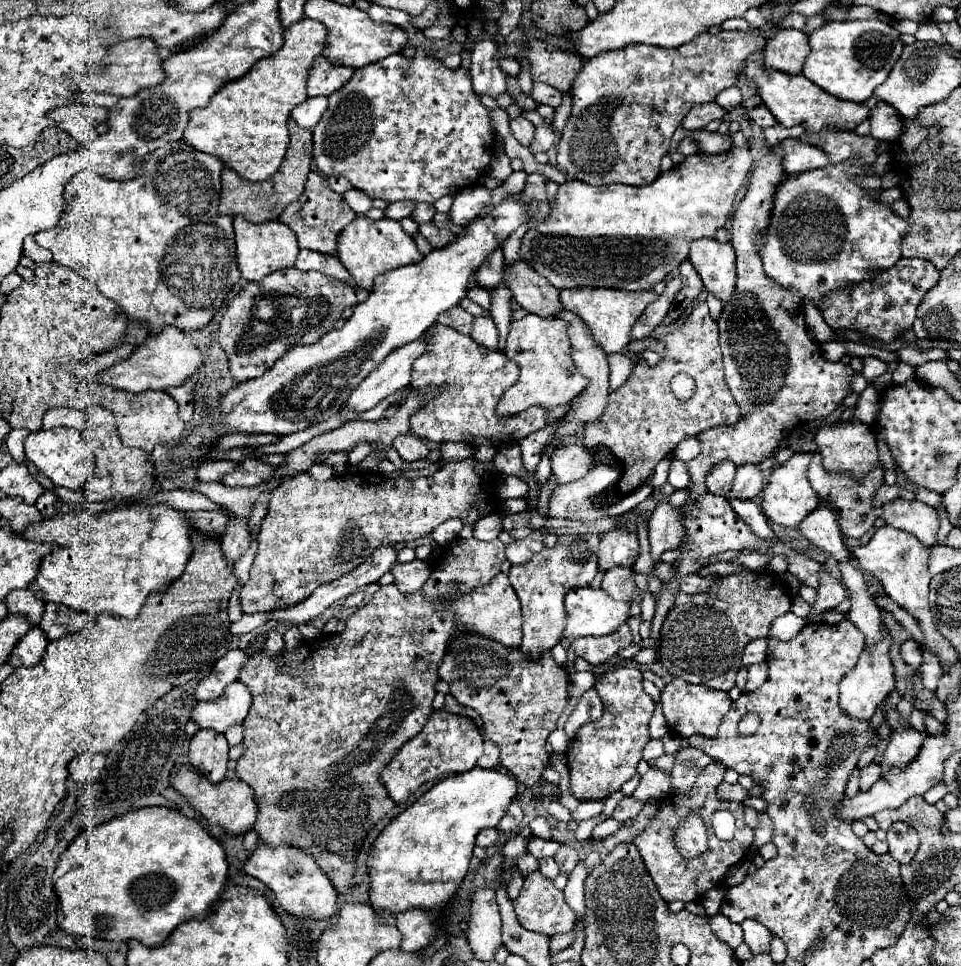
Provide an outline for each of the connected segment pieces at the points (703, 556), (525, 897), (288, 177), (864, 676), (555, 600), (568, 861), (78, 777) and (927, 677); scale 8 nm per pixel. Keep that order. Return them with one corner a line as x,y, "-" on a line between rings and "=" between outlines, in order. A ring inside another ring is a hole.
705,494
697,504
689,506
683,524
685,524
685,536
683,536
681,546
685,546
689,542
691,548
685,550
679,556
679,560
673,564
679,572
679,576
693,574
701,566
705,566
707,558
713,556
713,554
721,554
721,552
727,552
727,550
743,550
743,548
747,548
747,550
769,550
769,548
783,542
781,538
767,540
767,538
755,536
749,530
749,526
745,526
745,522
737,520
737,514
733,512
729,500
723,498
723,496
713,496
713,494
=
539,870
531,872
521,888
521,894
513,900
513,908
517,914
517,920
523,928
533,930
533,932
541,932
547,936
559,934
559,932
569,932
575,924
575,912
569,908
569,904
563,898
563,892
555,888
553,880
545,878
=
291,118
287,120
289,126
289,148
287,154
283,158
281,168
277,170
277,174
273,174
271,178
263,180
263,182
249,182
243,180
239,174
235,174
231,168
223,168
221,172
221,182
223,182
223,190
221,190
221,202
219,202
219,214
229,214
229,216
245,216
249,222
267,222
267,220
277,220
281,210
285,210
285,206
293,200
297,200
305,188
307,182
307,174
311,172
311,164
313,164
313,142
311,142
311,130
303,130
299,128
=
887,626
881,628
881,640
877,644
865,644
861,658
857,662
857,666
853,666
853,670
849,670
849,674
845,674
845,678
840,682
839,704
841,708
851,716
851,718
861,718
861,720
869,720
877,706
885,700
885,696
895,688
895,668
891,664
889,658
889,648
893,644
893,636
891,630
=
597,534
559,536
557,546
543,548
533,560
511,566
509,580
523,608
523,644
525,660
537,660
541,654
561,642
565,630
565,594
573,588
573,578
595,578
597,574
=
561,846
561,850
555,854
555,860
557,860
557,864
561,866
561,872
571,874
571,870
583,860
583,856
581,856
581,852
575,850
573,846
=
79,754
69,762
69,778
83,784
83,782
95,782
103,768
105,768
105,756
103,754
=
923,648
923,666
919,670
919,674
923,676
923,684
927,690
935,692
937,688
937,682
939,678
943,676
943,670
939,666
939,658
935,654
929,654
925,648

